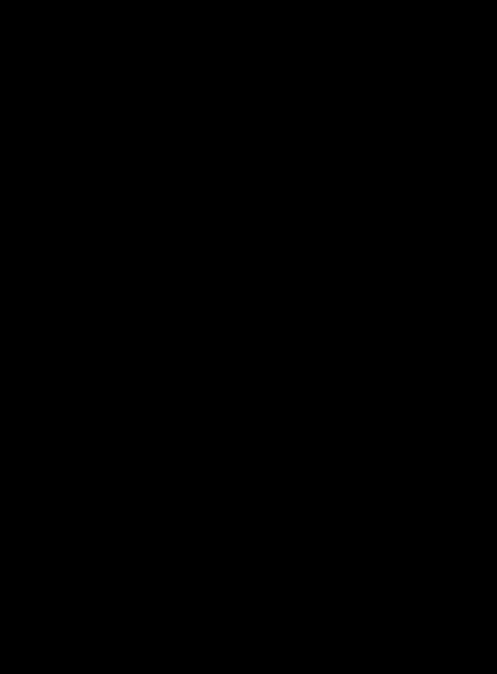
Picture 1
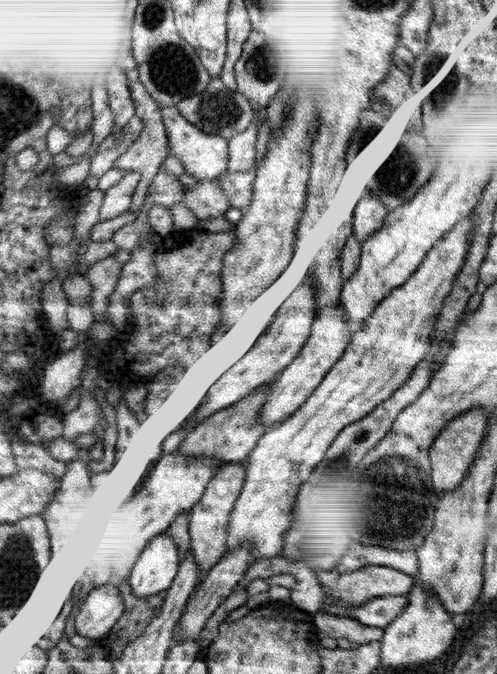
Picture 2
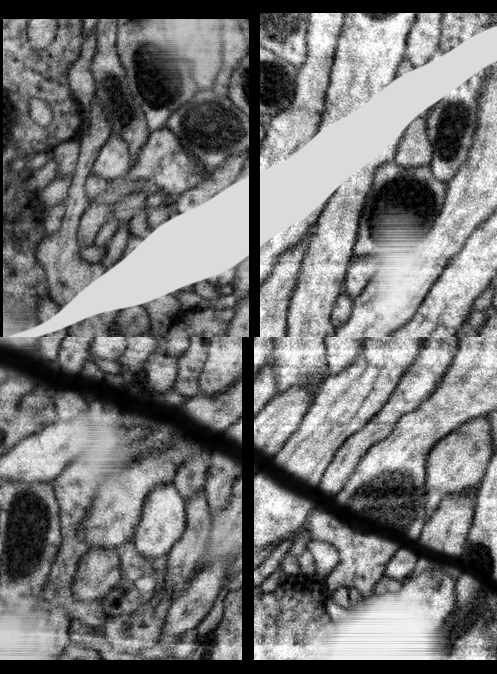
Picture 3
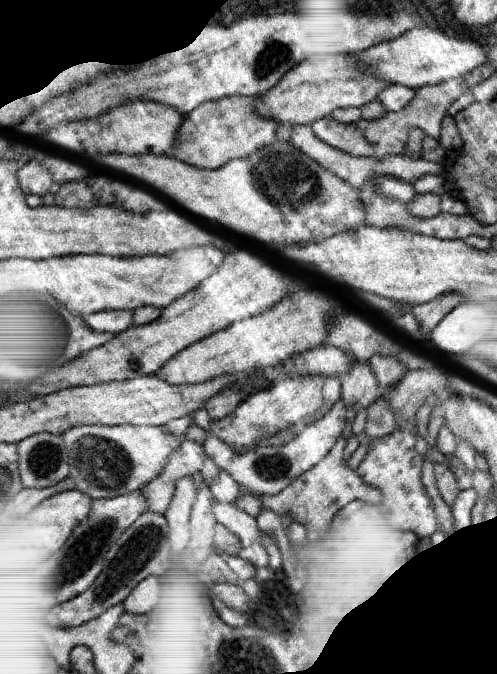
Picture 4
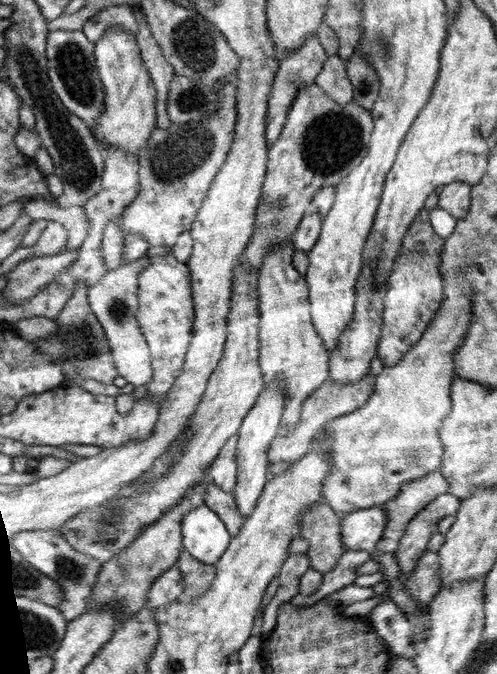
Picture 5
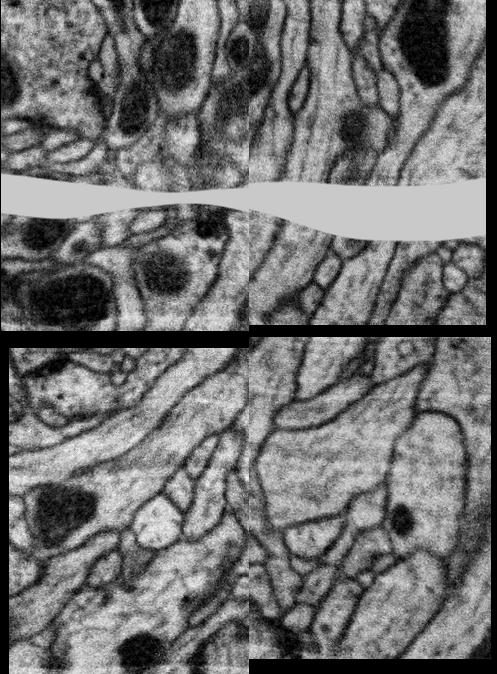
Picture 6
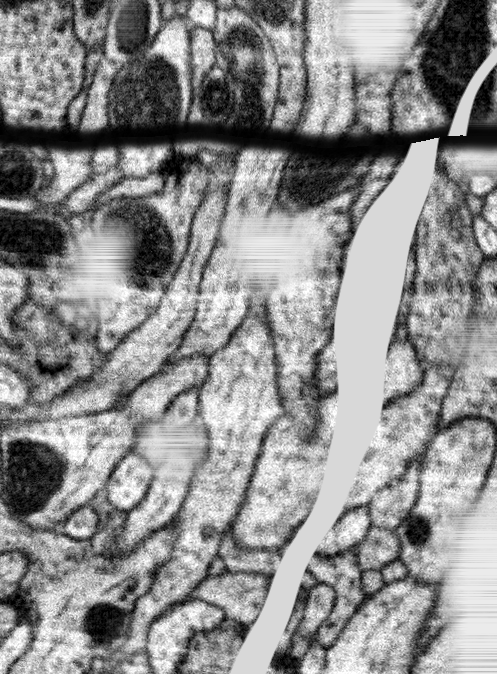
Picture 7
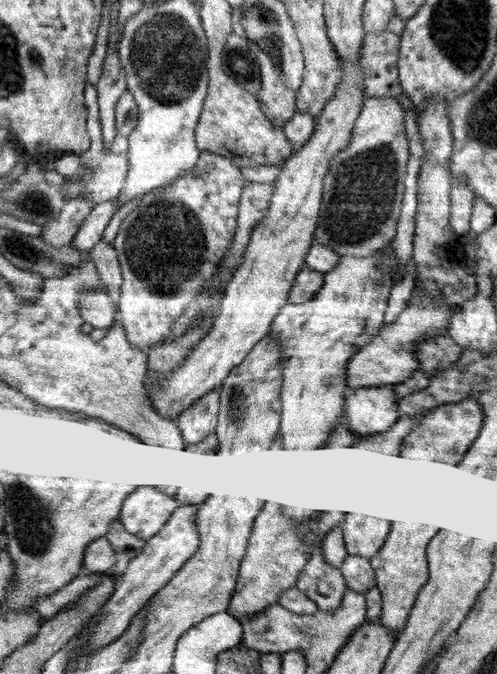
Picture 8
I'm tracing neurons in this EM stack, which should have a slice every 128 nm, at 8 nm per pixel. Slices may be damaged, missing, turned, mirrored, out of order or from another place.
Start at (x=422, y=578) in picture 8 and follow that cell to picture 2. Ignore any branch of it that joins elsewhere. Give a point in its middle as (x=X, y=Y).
(x=451, y=455)

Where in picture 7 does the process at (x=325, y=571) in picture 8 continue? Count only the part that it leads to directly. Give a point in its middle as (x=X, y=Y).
(x=341, y=572)

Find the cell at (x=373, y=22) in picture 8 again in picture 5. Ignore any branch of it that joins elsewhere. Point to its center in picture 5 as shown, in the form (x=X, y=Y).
(x=303, y=67)

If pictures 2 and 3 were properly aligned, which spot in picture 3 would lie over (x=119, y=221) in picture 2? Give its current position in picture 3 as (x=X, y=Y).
(x=116, y=238)

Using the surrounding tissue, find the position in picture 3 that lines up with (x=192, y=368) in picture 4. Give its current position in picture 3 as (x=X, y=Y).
(x=266, y=318)

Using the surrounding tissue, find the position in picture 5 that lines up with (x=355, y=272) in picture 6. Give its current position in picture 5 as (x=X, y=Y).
(x=333, y=236)

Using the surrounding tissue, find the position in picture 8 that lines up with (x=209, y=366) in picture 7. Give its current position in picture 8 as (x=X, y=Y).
(x=229, y=378)

